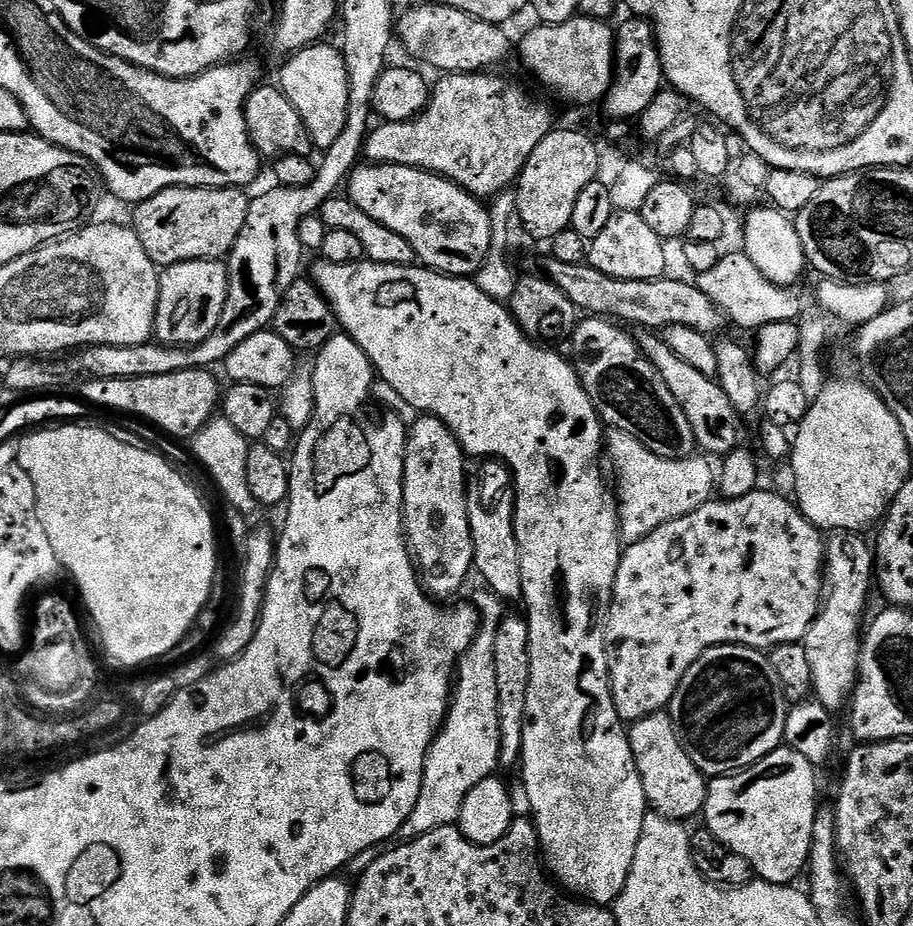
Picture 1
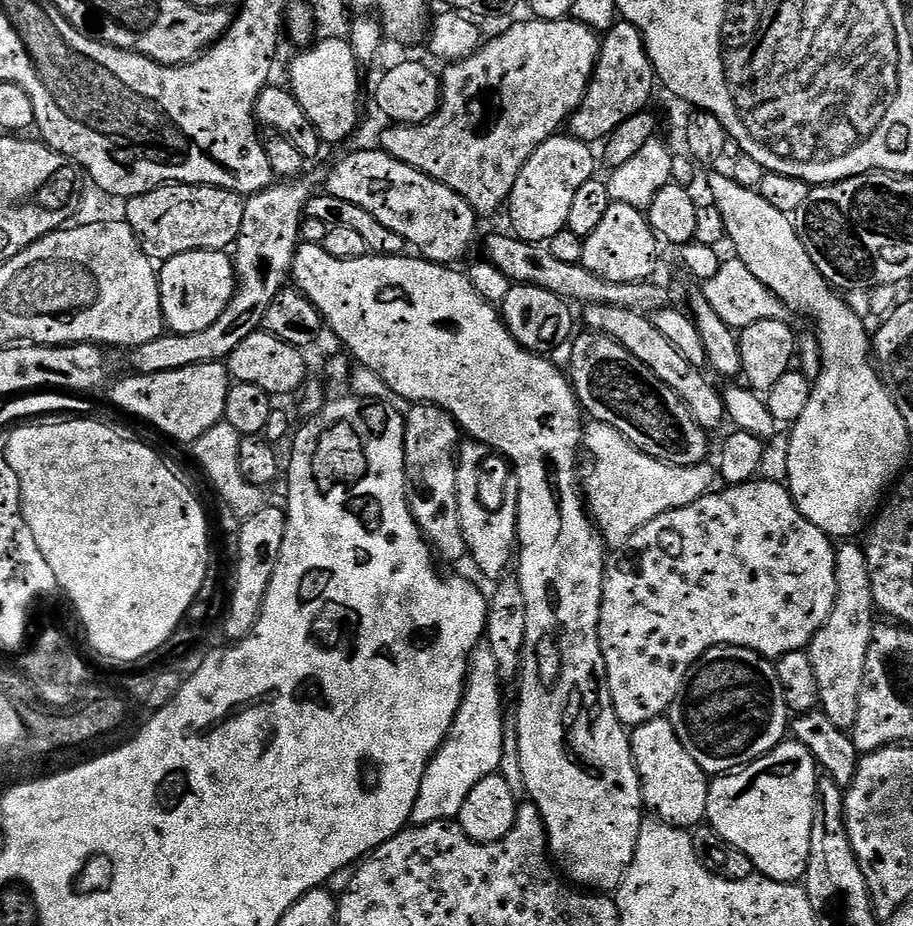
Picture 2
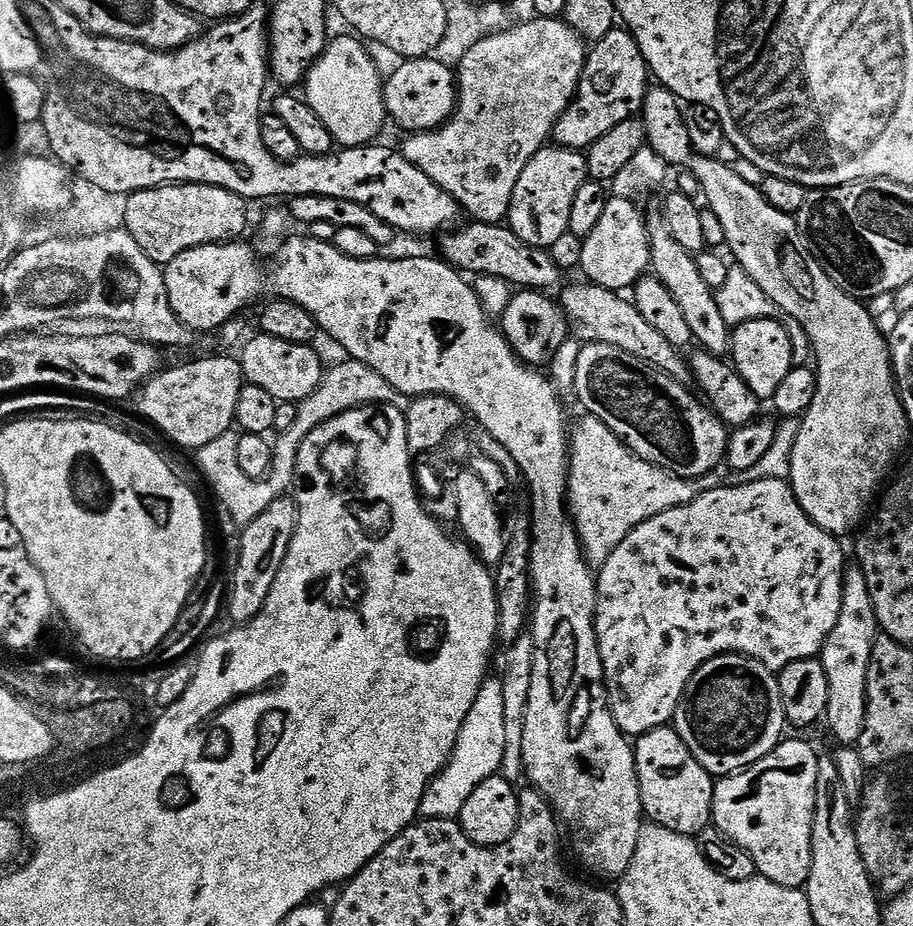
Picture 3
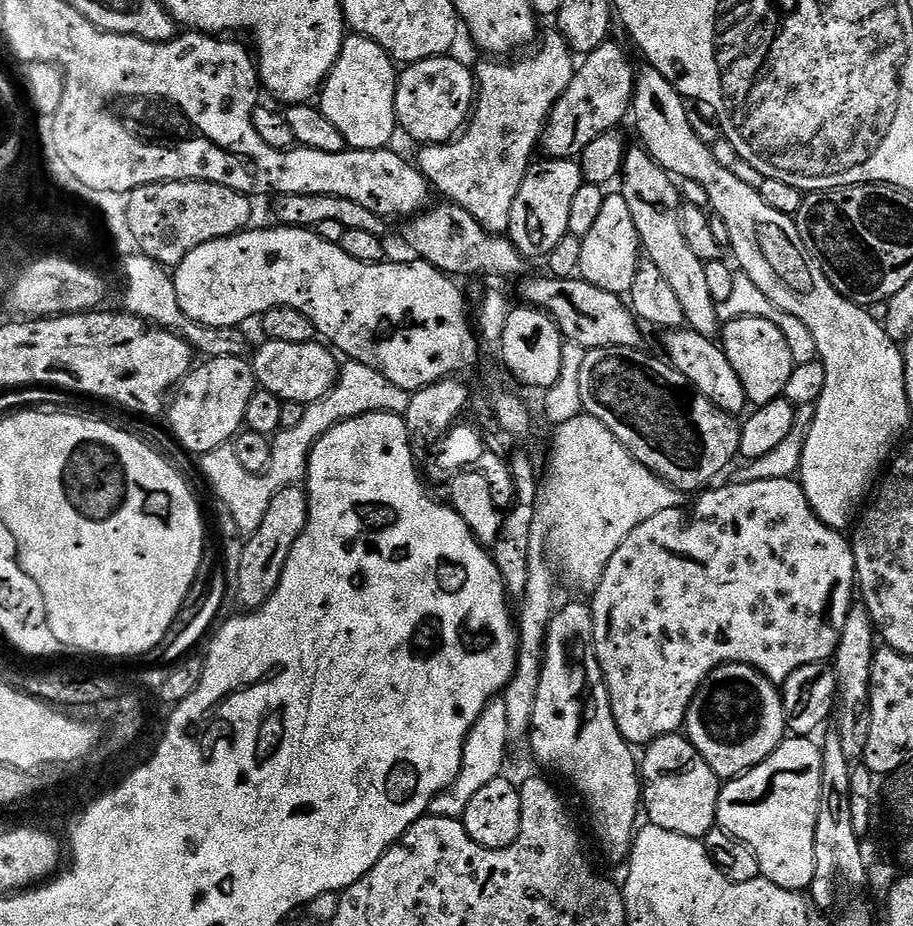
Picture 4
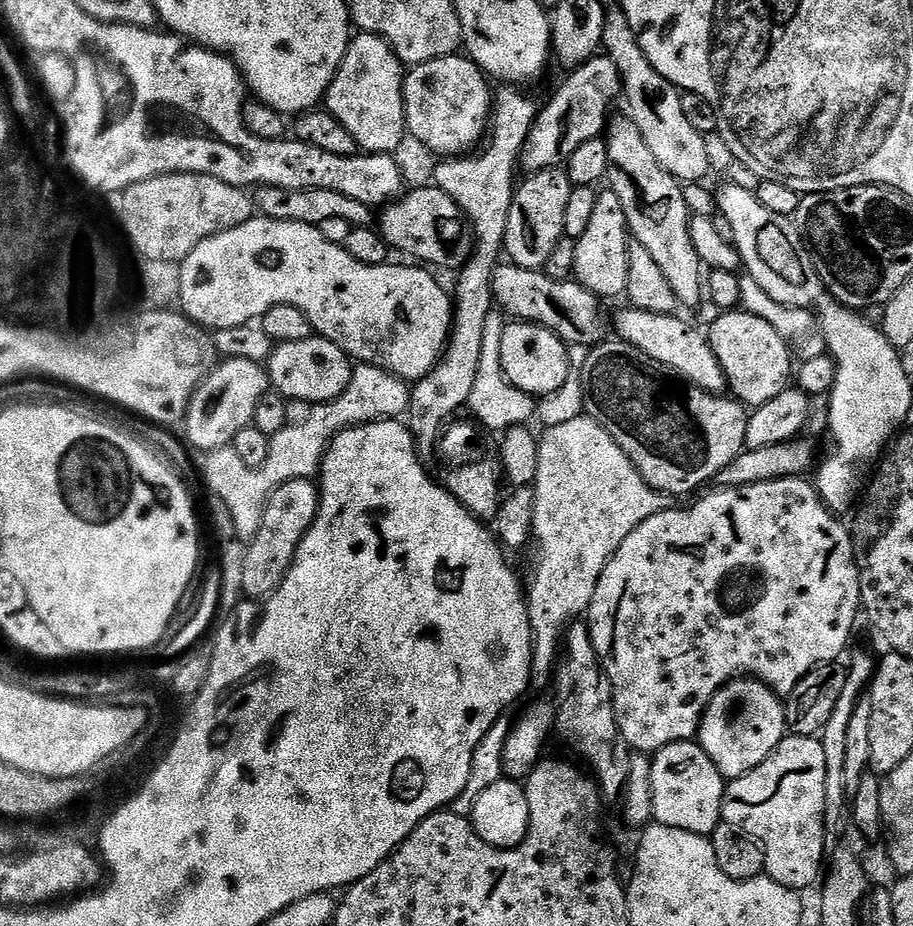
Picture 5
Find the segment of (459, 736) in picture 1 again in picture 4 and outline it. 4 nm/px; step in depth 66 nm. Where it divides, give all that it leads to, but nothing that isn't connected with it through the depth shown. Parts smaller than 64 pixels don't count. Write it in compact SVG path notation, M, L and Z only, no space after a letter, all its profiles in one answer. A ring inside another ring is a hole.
M497 698L488 703L488 709L478 718L478 722L470 730L470 734L464 743L464 753L462 754L462 766L458 770L458 776L446 789L439 792L428 806L428 812L433 816L442 818L454 818L455 820L463 817L466 806L470 804L470 798L486 786L486 782L494 782L501 779L504 768L504 759L508 756L508 723L506 722L506 706L503 699Z

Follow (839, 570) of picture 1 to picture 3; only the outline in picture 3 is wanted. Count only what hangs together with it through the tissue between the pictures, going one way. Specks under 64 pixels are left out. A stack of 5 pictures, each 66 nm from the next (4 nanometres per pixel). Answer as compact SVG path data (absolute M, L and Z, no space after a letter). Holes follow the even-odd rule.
M859 566L844 569L842 586L842 614L838 614L838 626L830 630L819 659L826 670L826 682L830 686L826 725L840 746L856 746L866 722L866 682L870 670L870 658L878 635L874 614L874 602L870 602L870 590L866 587L866 574Z

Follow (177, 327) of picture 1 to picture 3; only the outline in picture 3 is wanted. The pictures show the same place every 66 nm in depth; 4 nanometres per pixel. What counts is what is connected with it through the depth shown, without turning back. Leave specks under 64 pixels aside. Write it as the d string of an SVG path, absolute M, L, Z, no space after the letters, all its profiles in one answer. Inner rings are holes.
M225 242L222 244L207 244L198 246L194 250L186 250L178 254L163 269L164 281L166 282L166 294L170 298L170 306L174 314L184 325L197 334L203 332L215 333L224 327L247 304L252 304L264 292L264 268L256 257L256 252L244 242Z

